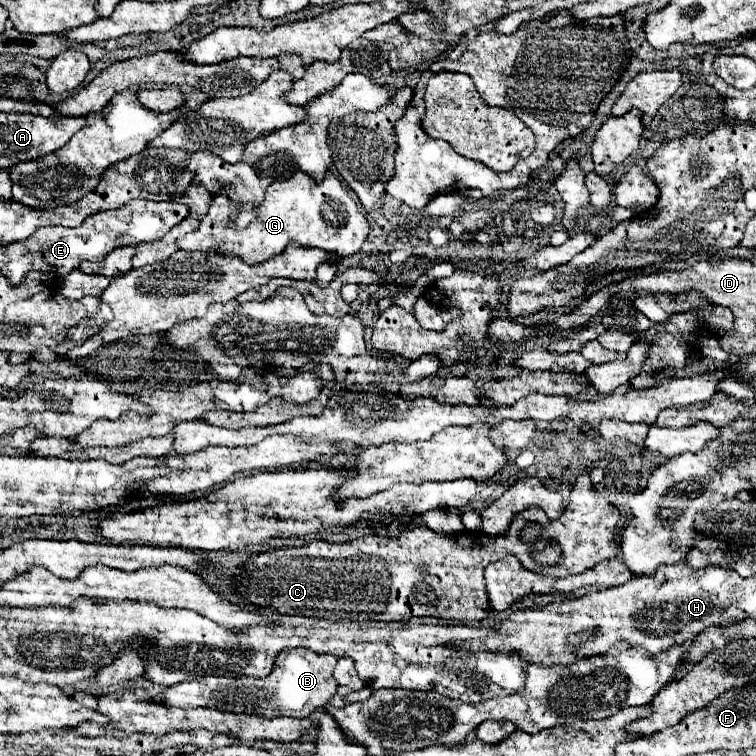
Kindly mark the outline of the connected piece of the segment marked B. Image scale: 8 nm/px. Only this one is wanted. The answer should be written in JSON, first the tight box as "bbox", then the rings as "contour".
{"bbox":[159,649,337,719],"contour":[[[285,649],[275,661],[275,669],[271,675],[257,679],[257,677],[213,677],[213,675],[203,675],[195,677],[191,681],[183,681],[177,685],[171,685],[165,689],[163,697],[159,699],[167,707],[183,707],[183,709],[193,709],[193,707],[211,707],[219,711],[233,711],[233,713],[247,713],[247,715],[259,715],[265,719],[273,717],[309,717],[313,711],[329,703],[329,697],[337,691],[337,683],[333,679],[333,669],[335,669],[337,657],[333,655],[317,655],[309,649]]]}

